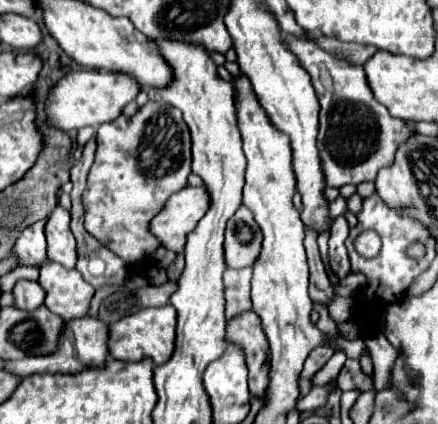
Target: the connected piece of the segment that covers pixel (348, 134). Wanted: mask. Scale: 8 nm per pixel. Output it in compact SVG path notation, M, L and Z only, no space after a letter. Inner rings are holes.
M304 31L304 37L286 35L284 41L298 57L300 65L310 73L320 101L320 129L316 145L320 151L326 185L342 187L346 183L358 185L362 181L374 181L378 169L392 163L398 145L410 137L414 129L410 129L404 121L390 117L388 109L374 99L366 73L360 65L324 51L316 37L308 31Z

